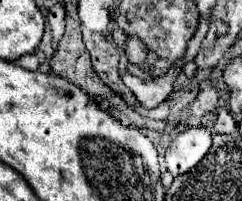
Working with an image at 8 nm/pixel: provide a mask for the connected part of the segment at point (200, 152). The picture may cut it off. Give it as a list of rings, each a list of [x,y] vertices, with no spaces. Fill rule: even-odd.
[[[192,127],[182,131],[172,139],[172,145],[166,149],[164,161],[168,171],[178,177],[188,173],[200,163],[212,145],[212,131],[204,127]]]

